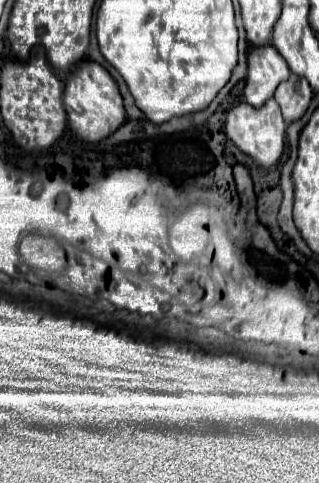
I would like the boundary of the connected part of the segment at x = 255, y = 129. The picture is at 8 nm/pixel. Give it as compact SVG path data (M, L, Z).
M268 99L262 107L252 107L246 101L236 103L226 113L224 131L226 131L228 139L232 139L244 153L248 153L256 163L260 163L264 167L274 165L280 159L282 151L284 151L286 121L284 121L282 111L280 111L280 107L278 107L278 103L274 99Z

